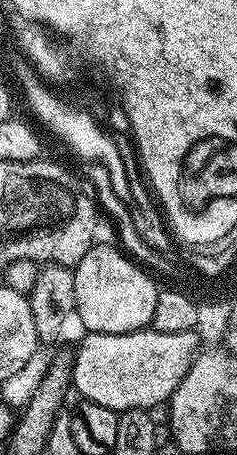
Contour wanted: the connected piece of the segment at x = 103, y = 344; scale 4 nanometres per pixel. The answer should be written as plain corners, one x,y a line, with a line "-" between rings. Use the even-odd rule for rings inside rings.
153,330
124,334
86,332
74,352
73,391
78,391
83,401
108,406
108,410
117,413
129,408
154,410
157,404
165,405
169,401
190,369
200,348
198,335
197,331
184,334
164,334

